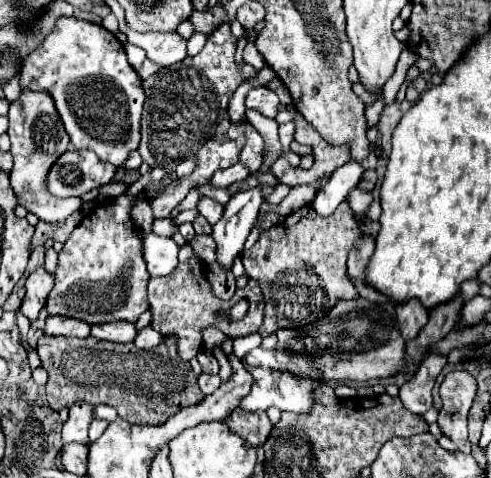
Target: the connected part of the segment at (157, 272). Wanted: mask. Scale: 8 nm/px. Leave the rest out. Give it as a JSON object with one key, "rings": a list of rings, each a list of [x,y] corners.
{"rings":[[[155,233],[143,235],[143,257],[151,277],[169,275],[177,267],[179,245],[171,237],[159,237]]]}

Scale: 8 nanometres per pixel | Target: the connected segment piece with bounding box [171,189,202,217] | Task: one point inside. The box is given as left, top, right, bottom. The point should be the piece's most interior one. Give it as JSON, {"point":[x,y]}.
{"point":[190,202]}

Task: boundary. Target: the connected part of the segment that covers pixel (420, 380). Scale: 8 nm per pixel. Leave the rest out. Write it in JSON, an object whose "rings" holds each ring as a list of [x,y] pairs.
{"rings":[[[439,353],[425,357],[419,371],[399,389],[399,399],[411,413],[421,415],[427,409],[431,409],[431,405],[433,405],[431,389],[435,385],[437,375],[445,367],[445,363],[447,363],[447,357],[439,355]]]}

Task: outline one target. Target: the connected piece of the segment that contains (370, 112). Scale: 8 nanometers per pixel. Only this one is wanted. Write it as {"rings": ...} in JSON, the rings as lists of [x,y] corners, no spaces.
{"rings":[[[382,91],[378,93],[377,97],[378,98],[375,100],[372,106],[367,107],[365,110],[365,117],[367,120],[368,128],[376,126],[380,119],[382,110],[385,106]]]}

